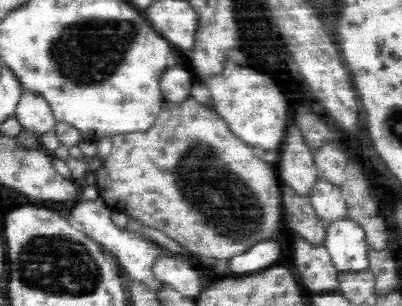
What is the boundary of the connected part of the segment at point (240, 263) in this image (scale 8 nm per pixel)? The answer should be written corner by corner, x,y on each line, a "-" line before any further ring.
268,236
258,239
248,251
230,258
230,267
232,267
232,273
242,276
246,273
256,273
260,269
274,265
280,259
280,255
282,255
282,247
278,239

